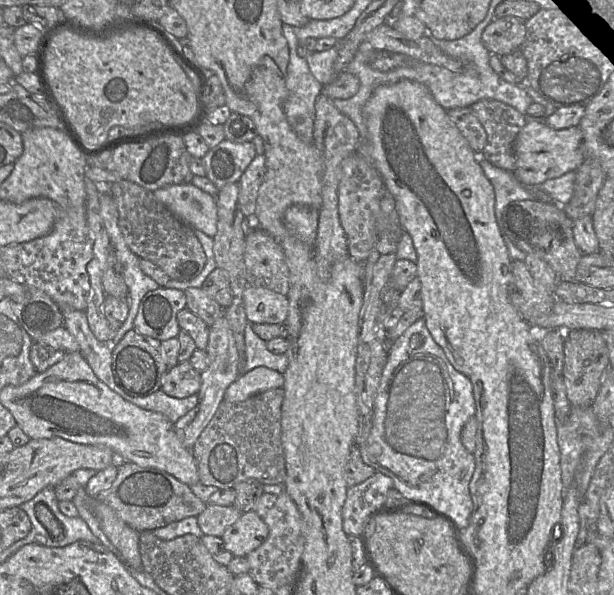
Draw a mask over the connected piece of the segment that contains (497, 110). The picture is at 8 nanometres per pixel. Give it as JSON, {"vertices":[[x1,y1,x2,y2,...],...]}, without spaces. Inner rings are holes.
{"vertices":[[492,99,475,102,470,108,487,135,482,153,477,154,494,166,513,172,516,167,514,142,526,124,524,116,515,108]]}

